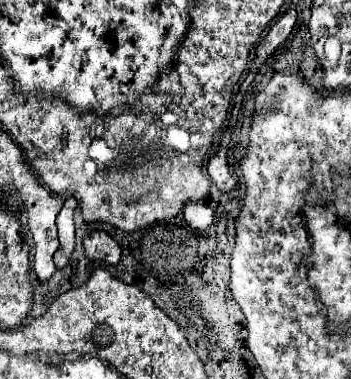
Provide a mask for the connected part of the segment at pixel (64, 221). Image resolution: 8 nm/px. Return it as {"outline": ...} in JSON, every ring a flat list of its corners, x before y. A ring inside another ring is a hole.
{"outline":[[69,196,65,202,63,202,63,208,57,216,57,230,59,230,59,250,55,252,55,264,57,268,63,268,73,252,73,246,75,246,75,224,73,224,73,212,75,212,75,198]]}

